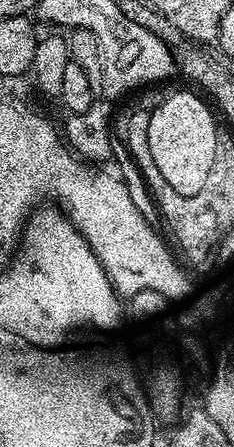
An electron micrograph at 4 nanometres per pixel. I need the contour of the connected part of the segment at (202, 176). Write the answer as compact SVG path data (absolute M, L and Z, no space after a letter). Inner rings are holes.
M199 92L196 93L170 94L157 109L151 110L148 124L150 155L158 171L162 171L162 179L166 179L168 187L179 197L193 197L207 189L210 171L214 167L218 117L213 106Z

